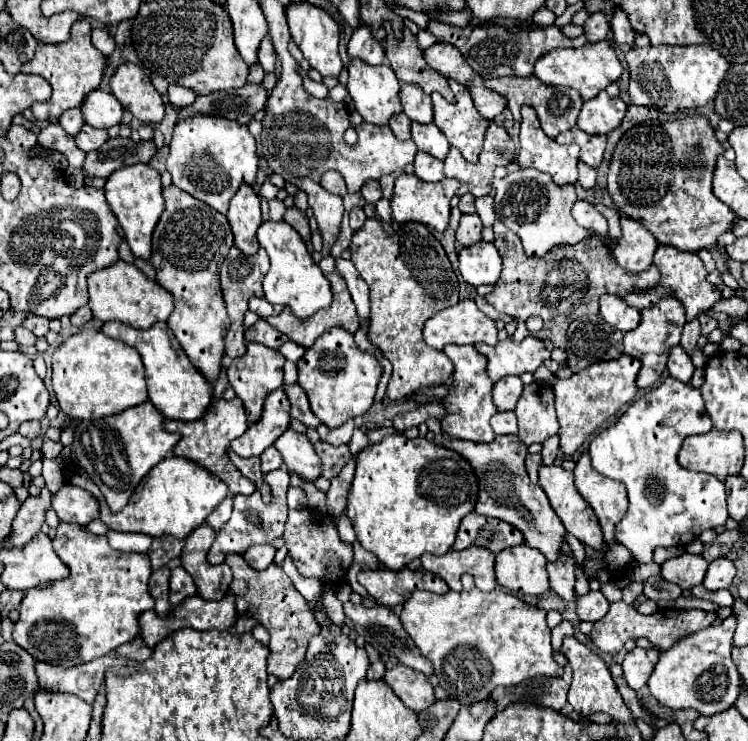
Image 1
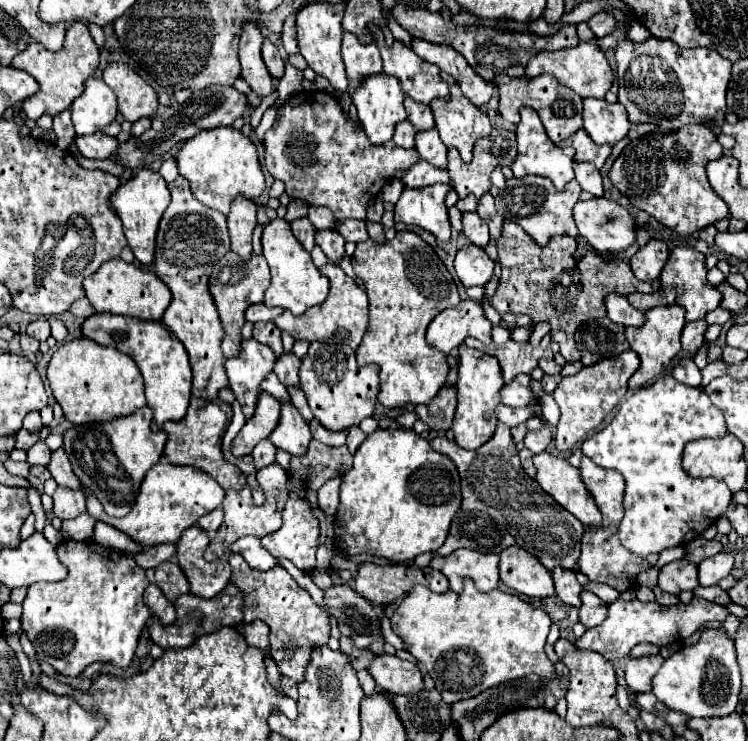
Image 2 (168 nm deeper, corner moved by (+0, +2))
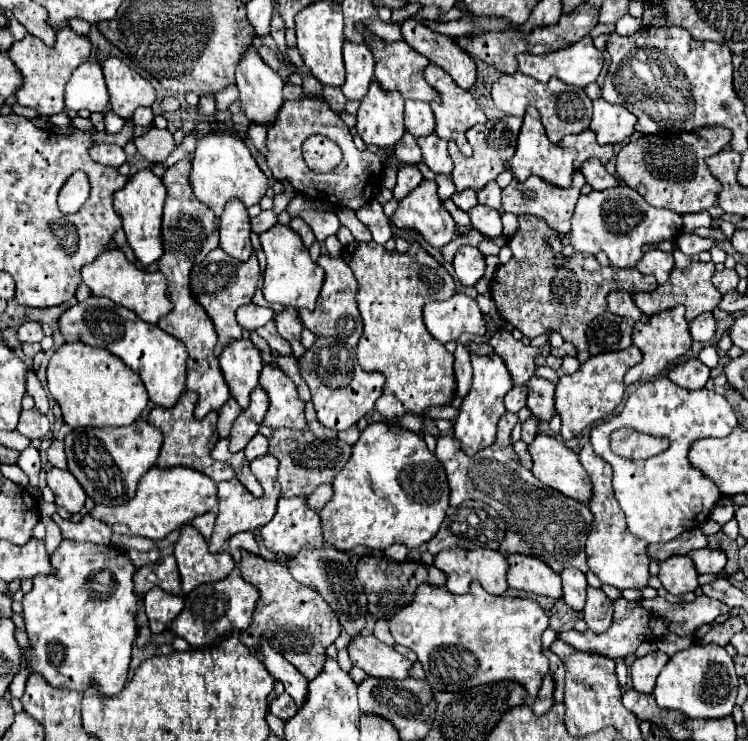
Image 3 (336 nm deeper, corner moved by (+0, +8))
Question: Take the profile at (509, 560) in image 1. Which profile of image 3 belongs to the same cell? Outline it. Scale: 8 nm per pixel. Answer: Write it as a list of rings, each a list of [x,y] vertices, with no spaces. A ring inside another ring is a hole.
[[[528,555],[508,557],[508,585],[518,591],[546,595],[552,599],[562,597],[562,581],[556,571],[552,571],[544,561]]]

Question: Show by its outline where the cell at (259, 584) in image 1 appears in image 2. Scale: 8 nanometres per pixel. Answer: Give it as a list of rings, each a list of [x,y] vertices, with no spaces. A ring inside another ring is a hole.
[[[236,553],[230,555],[228,563],[232,567],[230,581],[244,593],[244,621],[250,623],[254,619],[262,619],[270,627],[270,653],[280,669],[280,675],[300,683],[304,679],[304,669],[310,659],[312,647],[326,645],[330,639],[328,617],[312,601],[310,593],[302,589],[286,569],[276,565],[268,571],[256,571],[248,567],[242,555]]]

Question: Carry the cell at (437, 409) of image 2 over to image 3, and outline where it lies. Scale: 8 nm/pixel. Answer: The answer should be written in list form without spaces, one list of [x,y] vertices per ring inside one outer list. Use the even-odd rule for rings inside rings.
[[[458,343],[456,351],[454,351],[454,371],[456,371],[456,397],[464,397],[468,395],[468,389],[472,385],[472,367],[470,367],[470,351]]]

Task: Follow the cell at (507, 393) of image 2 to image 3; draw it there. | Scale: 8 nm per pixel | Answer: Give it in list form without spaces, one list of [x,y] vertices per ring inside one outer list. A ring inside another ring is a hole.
[[[532,377],[528,383],[530,387],[530,395],[528,395],[528,409],[532,411],[534,417],[538,417],[540,421],[550,421],[556,413],[554,409],[554,383],[542,377]]]

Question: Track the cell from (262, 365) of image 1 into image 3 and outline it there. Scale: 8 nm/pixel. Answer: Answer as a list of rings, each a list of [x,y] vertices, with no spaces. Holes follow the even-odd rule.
[[[242,337],[232,341],[232,345],[228,345],[218,359],[222,375],[230,387],[230,395],[242,409],[246,409],[250,393],[258,387],[258,377],[264,367],[260,351],[250,339]]]

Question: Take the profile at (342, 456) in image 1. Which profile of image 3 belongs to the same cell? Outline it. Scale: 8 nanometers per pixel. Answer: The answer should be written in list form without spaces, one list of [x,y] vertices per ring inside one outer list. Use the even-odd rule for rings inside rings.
[[[274,429],[268,443],[268,453],[274,455],[280,463],[278,479],[282,485],[282,497],[308,497],[318,485],[330,483],[332,477],[336,477],[336,473],[346,465],[352,455],[352,447],[342,443],[340,439],[318,439],[308,429]]]

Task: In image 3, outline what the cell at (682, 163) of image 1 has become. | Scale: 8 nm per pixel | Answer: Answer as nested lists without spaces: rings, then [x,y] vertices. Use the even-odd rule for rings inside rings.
[[[722,127],[700,129],[694,133],[656,133],[640,137],[636,141],[626,143],[620,149],[616,157],[616,171],[628,187],[638,191],[654,207],[664,207],[680,215],[704,211],[716,205],[716,197],[722,189],[720,181],[710,173],[706,157],[722,151],[722,147],[728,145],[728,141],[730,133]],[[656,187],[660,189],[660,193],[656,193]]]

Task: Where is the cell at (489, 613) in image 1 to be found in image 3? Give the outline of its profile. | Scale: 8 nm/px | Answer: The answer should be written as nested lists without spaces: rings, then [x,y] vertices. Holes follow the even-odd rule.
[[[472,583],[468,595],[454,595],[442,587],[420,585],[414,601],[390,619],[396,643],[412,649],[434,691],[460,691],[484,683],[516,681],[534,697],[548,673],[540,637],[548,629],[544,609],[522,597],[498,597]]]

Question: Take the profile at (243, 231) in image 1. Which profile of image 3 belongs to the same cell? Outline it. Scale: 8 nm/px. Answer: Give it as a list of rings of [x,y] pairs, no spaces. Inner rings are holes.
[[[228,201],[220,215],[220,249],[238,261],[248,261],[250,245],[250,217],[242,201]]]

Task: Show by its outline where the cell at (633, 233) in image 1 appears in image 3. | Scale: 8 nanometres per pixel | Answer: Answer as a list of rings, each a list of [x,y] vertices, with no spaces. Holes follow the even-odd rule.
[[[654,249],[654,251],[648,251],[642,261],[636,265],[636,269],[642,273],[642,275],[654,275],[658,285],[664,285],[674,269],[674,257],[672,253],[666,253],[666,251],[660,251],[660,249]]]

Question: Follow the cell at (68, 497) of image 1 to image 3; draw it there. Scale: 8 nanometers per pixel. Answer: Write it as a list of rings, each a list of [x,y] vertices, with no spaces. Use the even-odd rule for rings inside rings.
[[[52,467],[46,473],[46,479],[48,479],[50,491],[56,497],[56,505],[64,507],[70,513],[80,513],[80,509],[84,507],[84,501],[86,501],[86,493],[80,487],[80,483],[72,477],[72,473]]]

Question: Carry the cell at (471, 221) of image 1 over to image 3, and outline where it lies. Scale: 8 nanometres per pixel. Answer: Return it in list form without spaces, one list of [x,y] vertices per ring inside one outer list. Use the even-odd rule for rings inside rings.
[[[476,205],[470,209],[470,219],[472,219],[472,227],[478,229],[480,233],[484,233],[488,237],[500,237],[502,235],[500,211],[488,209],[484,205]]]

